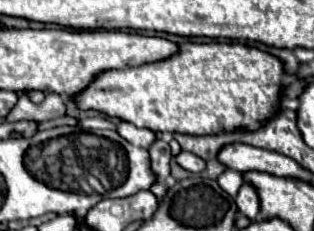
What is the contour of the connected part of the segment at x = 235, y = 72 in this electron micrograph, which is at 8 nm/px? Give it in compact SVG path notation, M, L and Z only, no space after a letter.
M182 43L178 53L168 59L144 63L128 69L110 69L98 73L90 85L72 97L78 109L98 111L108 117L128 121L136 127L162 133L188 133L188 135L216 135L220 131L234 129L256 129L280 107L282 89L282 63L260 49L242 43Z

